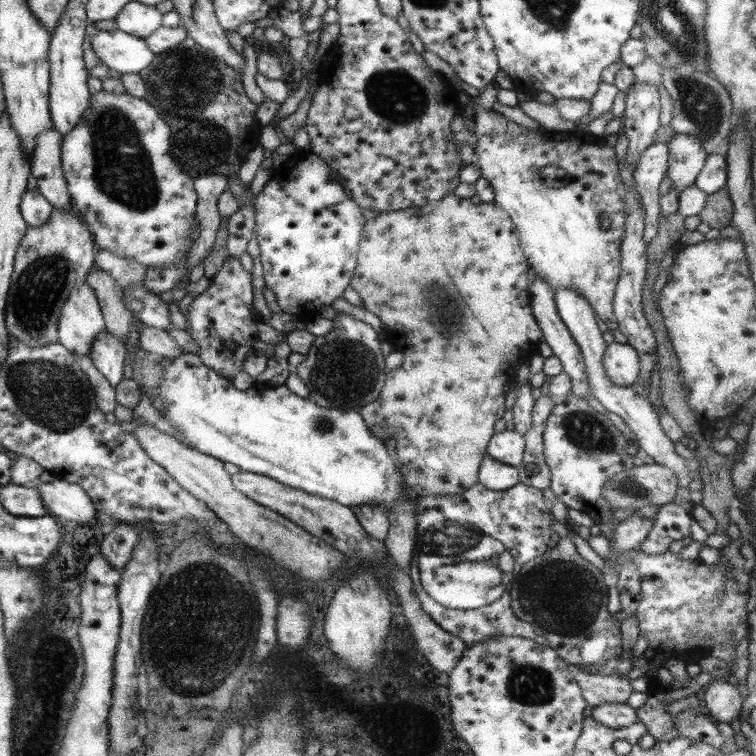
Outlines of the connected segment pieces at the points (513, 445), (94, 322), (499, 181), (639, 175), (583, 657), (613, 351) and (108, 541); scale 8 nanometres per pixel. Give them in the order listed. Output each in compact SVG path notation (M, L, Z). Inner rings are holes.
M505 430L492 436L487 454L498 462L518 468L523 461L524 449L524 437L516 430Z
M87 283L74 287L59 318L59 343L75 356L89 356L96 337L105 331L99 300Z
M474 108L475 133L478 139L474 163L480 167L481 177L494 188L493 200L510 216L520 239L525 262L536 272L536 278L546 281L550 289L578 293L584 297L594 314L609 329L617 328L613 313L613 299L621 273L621 244L626 233L626 203L624 185L615 148L607 146L604 138L580 130L546 131L527 129L493 109ZM544 166L558 166L567 174L568 182L562 188L546 187L540 179Z
M652 143L642 151L636 170L634 170L634 185L642 197L646 214L644 222L644 242L646 245L658 234L658 220L661 215L659 205L659 186L668 173L668 144Z
M563 537L558 546L529 560L514 573L510 584L510 604L514 614L534 628L536 635L546 638L549 647L569 665L595 667L592 673L600 676L628 675L633 669L632 650L622 650L620 623L608 612L609 580L592 563L586 561L577 551L573 538Z
M610 343L603 354L606 376L616 385L634 387L640 372L636 349L628 343Z
M130 524L130 529L120 529L116 526L111 533L105 536L100 553L111 566L122 571L133 555L133 548L138 537L139 534L132 524Z

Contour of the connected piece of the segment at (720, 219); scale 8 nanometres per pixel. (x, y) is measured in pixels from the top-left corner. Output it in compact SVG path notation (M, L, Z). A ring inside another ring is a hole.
M726 187L707 195L704 210L699 216L702 223L707 224L710 229L721 230L731 225L734 208Z

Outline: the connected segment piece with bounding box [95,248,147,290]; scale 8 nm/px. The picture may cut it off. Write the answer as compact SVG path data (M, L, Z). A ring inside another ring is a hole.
M95 250L95 264L104 272L107 272L118 285L124 289L130 289L134 285L142 285L146 279L147 268L138 264L135 260L122 258L107 250Z

